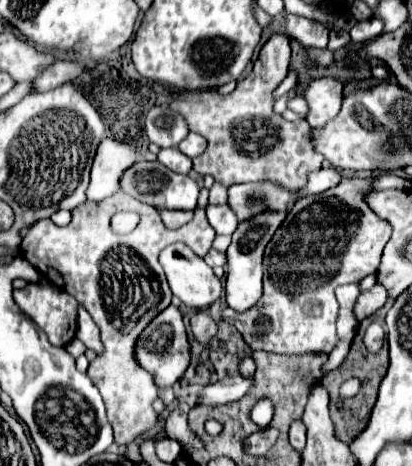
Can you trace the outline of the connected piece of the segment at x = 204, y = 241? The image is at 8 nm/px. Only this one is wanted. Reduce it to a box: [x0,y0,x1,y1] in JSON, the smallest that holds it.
[21,202,215,446]

